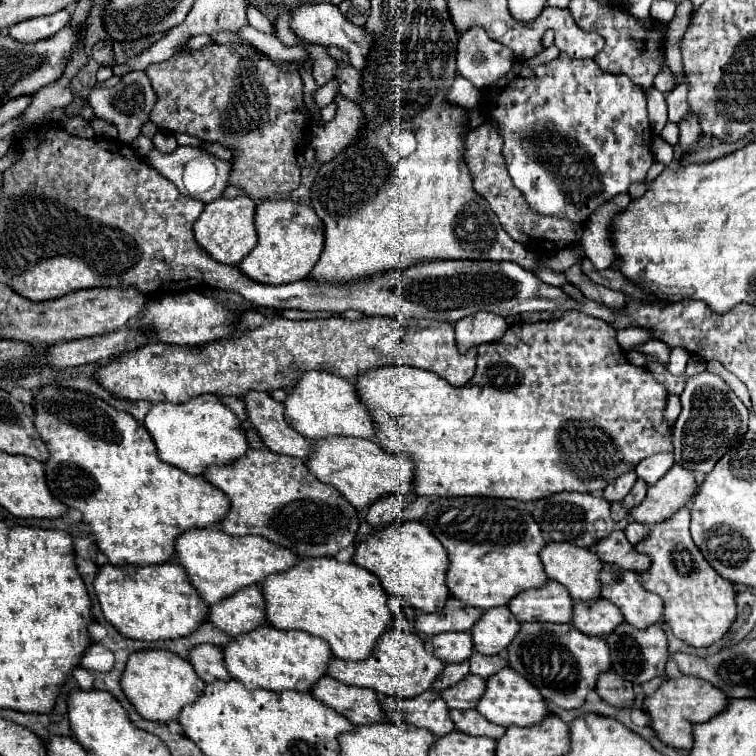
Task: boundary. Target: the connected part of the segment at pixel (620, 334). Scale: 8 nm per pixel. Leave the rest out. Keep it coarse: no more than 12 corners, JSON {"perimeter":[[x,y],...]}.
{"perimeter":[[642,328],[618,330],[616,340],[624,352],[636,350],[654,334]]}

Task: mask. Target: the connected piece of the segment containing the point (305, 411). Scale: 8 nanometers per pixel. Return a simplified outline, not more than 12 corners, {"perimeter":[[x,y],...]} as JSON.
{"perimeter":[[308,370],[286,388],[284,418],[306,438],[374,440],[354,386]]}

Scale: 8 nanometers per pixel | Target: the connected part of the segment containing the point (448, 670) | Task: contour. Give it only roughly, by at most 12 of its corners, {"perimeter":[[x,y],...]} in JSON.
{"perimeter":[[470,662],[446,664],[434,682],[444,690],[460,682],[470,670]]}

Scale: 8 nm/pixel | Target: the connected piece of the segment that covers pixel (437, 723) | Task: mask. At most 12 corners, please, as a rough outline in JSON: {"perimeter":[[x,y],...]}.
{"perimeter":[[430,688],[410,700],[378,696],[390,722],[442,736],[456,730]]}

